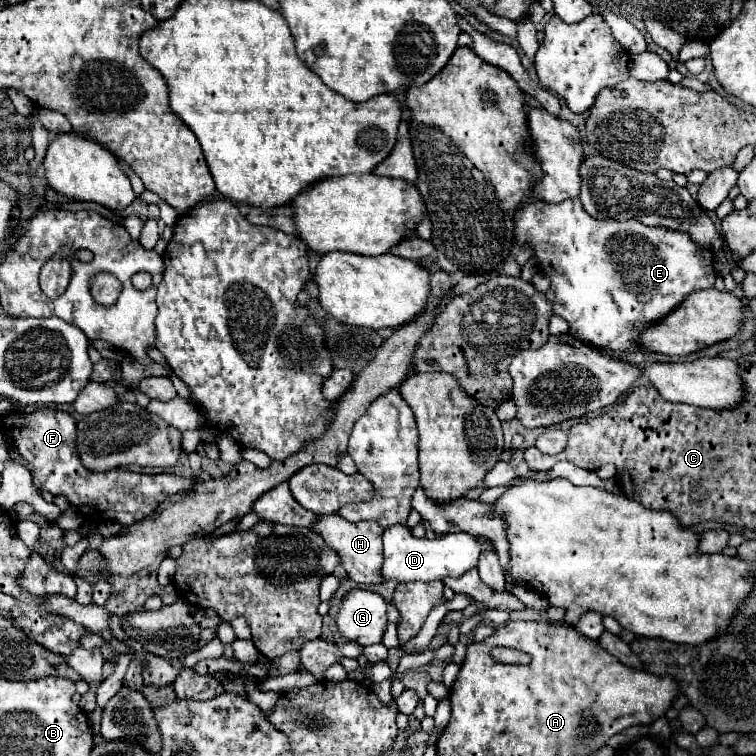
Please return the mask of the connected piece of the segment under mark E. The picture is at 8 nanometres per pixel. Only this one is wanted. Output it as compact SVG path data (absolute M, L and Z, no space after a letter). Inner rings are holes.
M566 199L558 205L546 201L528 201L516 211L514 221L516 241L530 243L534 247L534 257L538 259L540 271L552 281L552 289L556 293L554 315L566 319L570 329L578 331L596 347L628 353L638 351L640 333L644 327L662 321L668 317L668 313L680 307L680 303L692 291L710 289L716 281L714 253L696 245L688 231L648 227L640 221L596 221L582 209L578 199Z

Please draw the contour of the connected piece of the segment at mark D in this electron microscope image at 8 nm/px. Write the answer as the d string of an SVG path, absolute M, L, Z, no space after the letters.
M392 525L384 529L384 569L382 575L386 581L432 581L432 579L446 579L446 577L462 577L470 569L476 569L476 561L484 545L470 533L448 533L438 539L416 539L406 525Z

